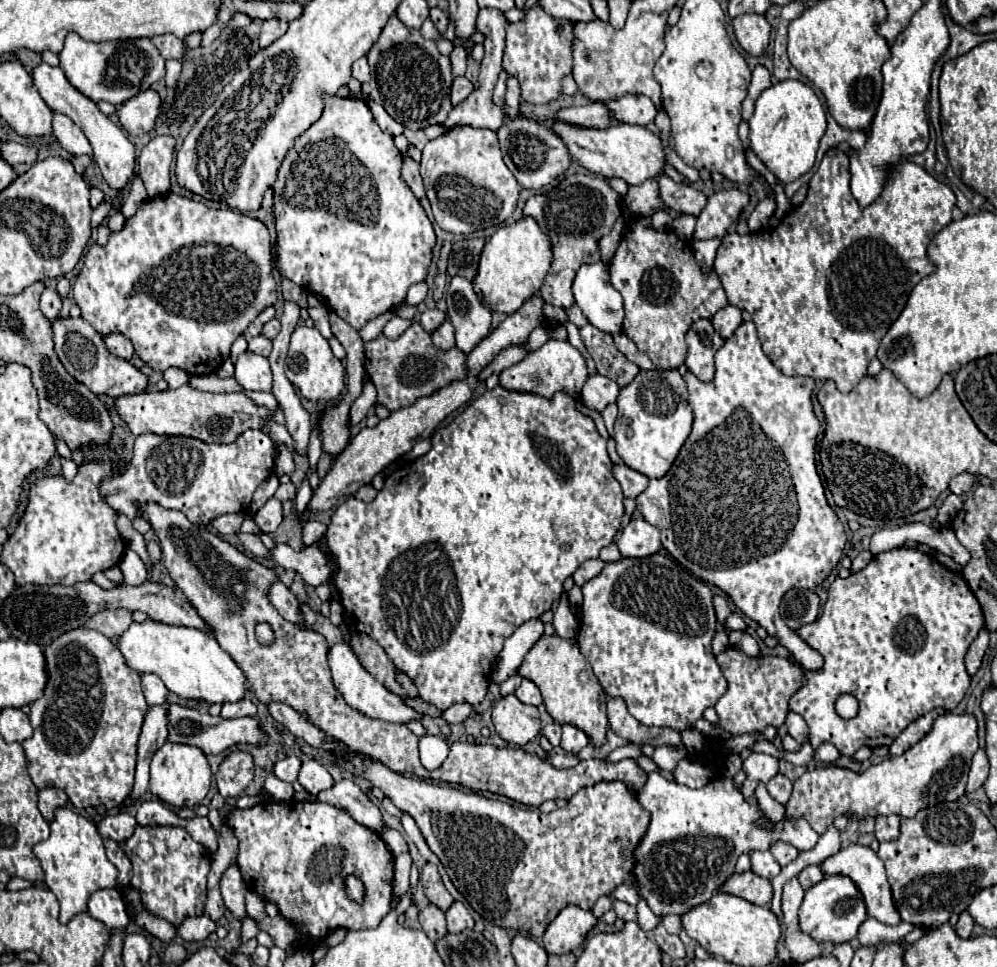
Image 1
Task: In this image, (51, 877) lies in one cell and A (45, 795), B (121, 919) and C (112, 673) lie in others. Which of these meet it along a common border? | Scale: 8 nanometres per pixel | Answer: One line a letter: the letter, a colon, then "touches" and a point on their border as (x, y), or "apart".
A: touches (56, 810)
B: touches (94, 892)
C: touches (74, 808)

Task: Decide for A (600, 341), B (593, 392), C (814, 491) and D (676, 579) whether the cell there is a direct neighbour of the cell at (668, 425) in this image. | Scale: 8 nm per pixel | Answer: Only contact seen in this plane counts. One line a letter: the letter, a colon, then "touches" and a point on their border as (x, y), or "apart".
A: touches (630, 380)
B: touches (617, 395)
C: touches (688, 434)
D: apart

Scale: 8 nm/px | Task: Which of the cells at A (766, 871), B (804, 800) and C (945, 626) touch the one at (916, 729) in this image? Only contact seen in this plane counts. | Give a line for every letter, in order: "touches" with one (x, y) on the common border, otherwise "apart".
A: apart
B: touches (918, 740)
C: touches (913, 721)

